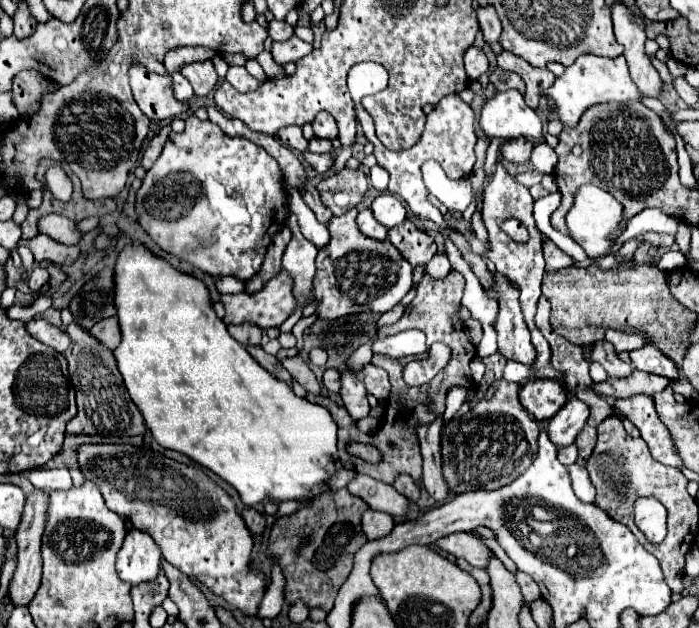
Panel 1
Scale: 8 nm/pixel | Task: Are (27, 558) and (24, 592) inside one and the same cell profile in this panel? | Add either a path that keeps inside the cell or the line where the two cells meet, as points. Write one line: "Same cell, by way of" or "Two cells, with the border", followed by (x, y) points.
Same cell, by way of (20, 587)

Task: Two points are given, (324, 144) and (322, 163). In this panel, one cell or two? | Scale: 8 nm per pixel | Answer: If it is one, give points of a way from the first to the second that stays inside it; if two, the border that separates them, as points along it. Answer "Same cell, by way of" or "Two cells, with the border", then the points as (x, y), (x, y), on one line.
Two cells, with the border (307, 150), (311, 151), (312, 153), (319, 154), (331, 152)

